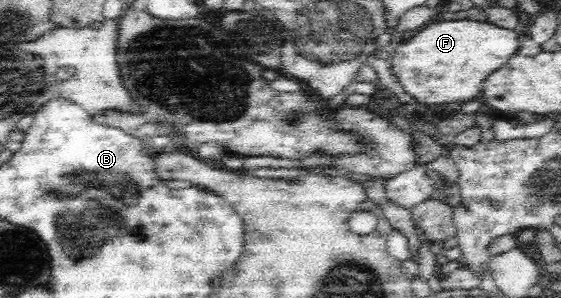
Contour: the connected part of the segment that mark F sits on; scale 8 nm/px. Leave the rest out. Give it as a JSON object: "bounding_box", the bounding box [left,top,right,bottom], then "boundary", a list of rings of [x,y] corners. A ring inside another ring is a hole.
{"bounding_box":[388,18,522,108],"boundary":[[[467,18],[442,20],[424,27],[411,39],[401,41],[388,61],[399,85],[419,101],[419,108],[480,99],[477,95],[482,95],[483,79],[509,61],[522,38],[512,29]]]}

